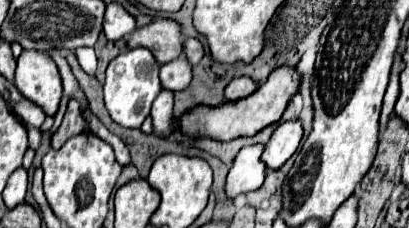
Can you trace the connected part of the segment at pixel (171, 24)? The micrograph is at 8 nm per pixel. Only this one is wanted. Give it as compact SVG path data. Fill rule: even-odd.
M156 17L150 25L128 37L128 47L148 47L160 65L182 55L182 25L174 19Z

